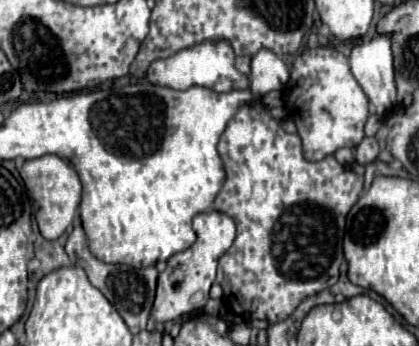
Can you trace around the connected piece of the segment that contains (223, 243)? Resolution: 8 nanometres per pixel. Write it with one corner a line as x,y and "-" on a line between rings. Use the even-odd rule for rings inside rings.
210,210
194,218
194,232
198,236
196,242
188,250
174,254
168,260
166,270
158,276
156,298
150,310
150,316
156,322
170,322
192,310
204,308
204,304
208,302
208,290
216,278
218,258
232,246
236,238
236,222
230,216
220,214
218,210

